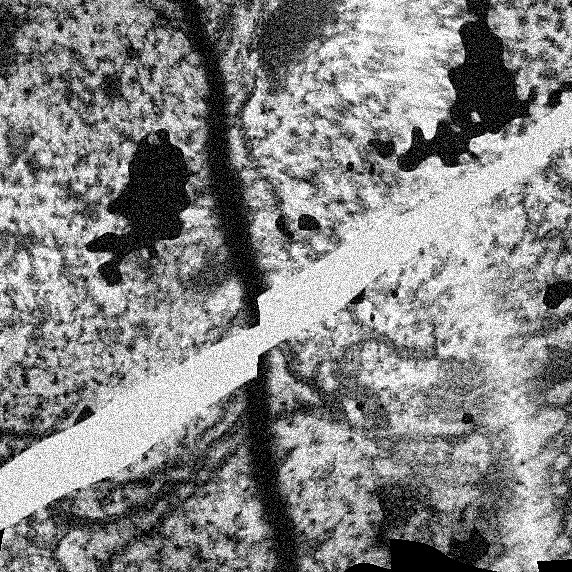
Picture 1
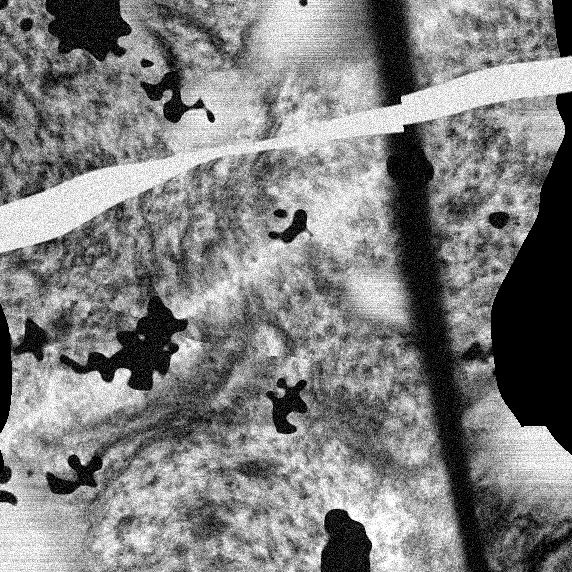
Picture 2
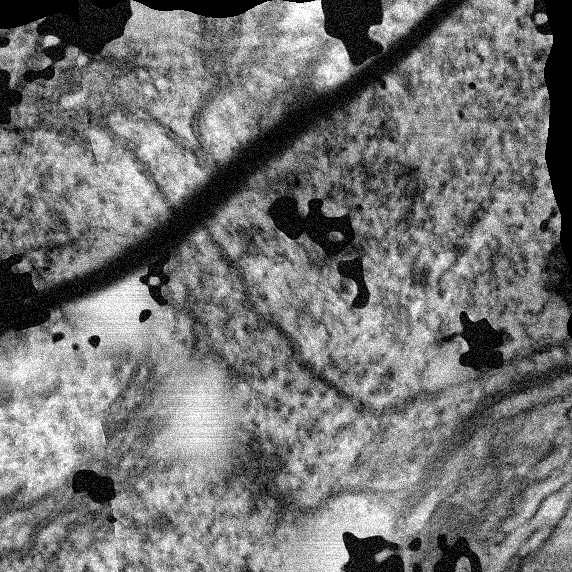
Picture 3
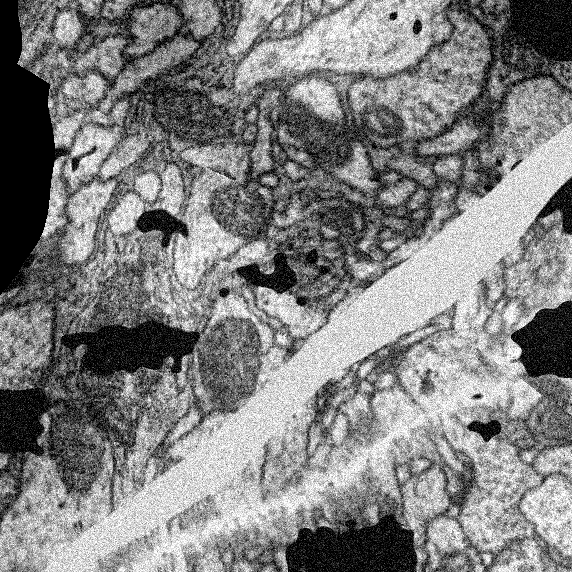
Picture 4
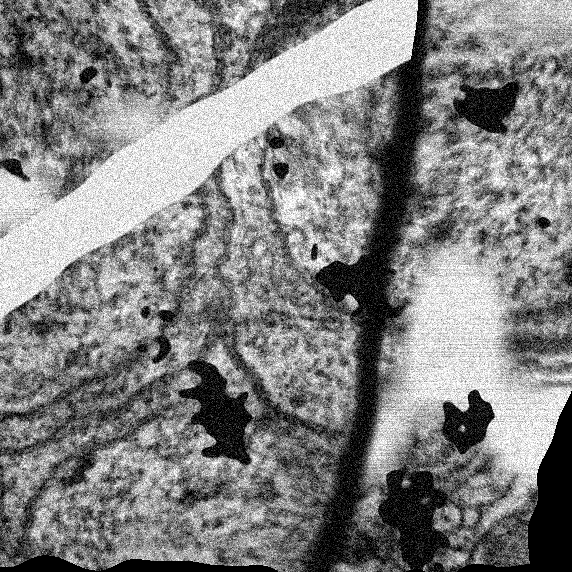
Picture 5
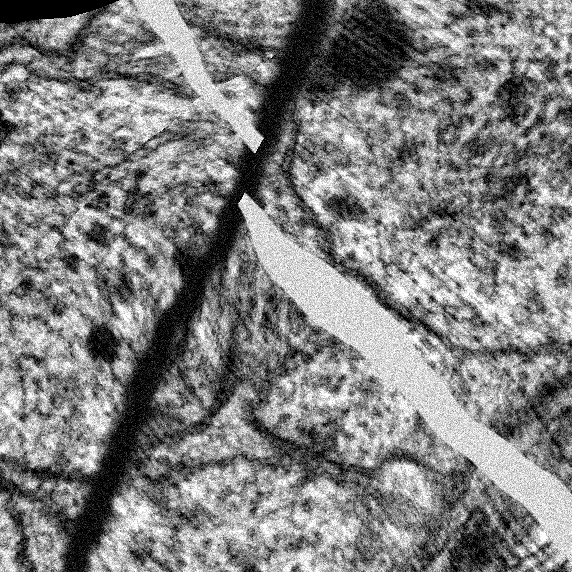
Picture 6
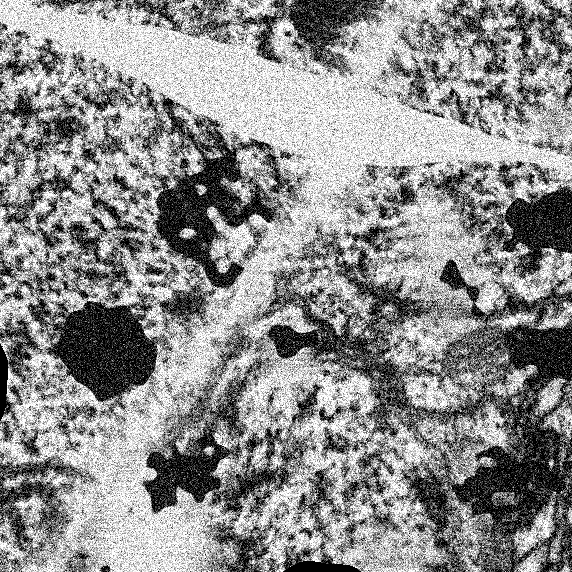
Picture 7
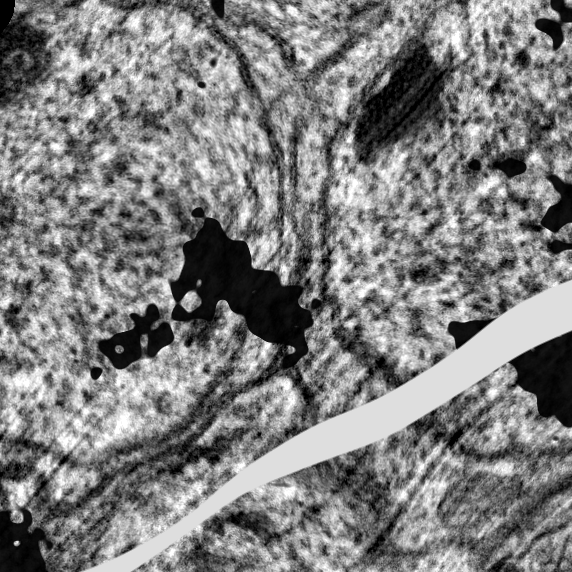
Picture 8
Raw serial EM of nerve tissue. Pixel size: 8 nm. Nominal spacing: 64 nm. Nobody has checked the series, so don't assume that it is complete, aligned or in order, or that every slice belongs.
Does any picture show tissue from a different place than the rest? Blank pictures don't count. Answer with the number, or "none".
4

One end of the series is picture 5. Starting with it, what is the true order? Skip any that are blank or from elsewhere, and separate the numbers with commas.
5, 6, 3, 2, 8, 7, 1

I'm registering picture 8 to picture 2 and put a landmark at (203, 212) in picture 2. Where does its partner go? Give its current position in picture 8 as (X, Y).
(280, 266)

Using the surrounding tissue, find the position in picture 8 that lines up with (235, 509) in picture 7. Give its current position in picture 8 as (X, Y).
(217, 531)

